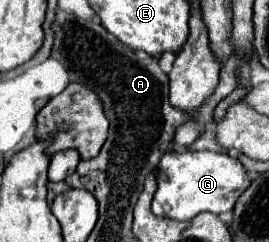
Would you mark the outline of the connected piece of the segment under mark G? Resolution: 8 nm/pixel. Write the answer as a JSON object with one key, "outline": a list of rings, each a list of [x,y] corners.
{"outline":[[[166,152],[158,164],[158,190],[152,200],[152,212],[156,216],[172,220],[190,220],[200,212],[222,214],[232,210],[242,192],[250,186],[250,178],[240,160],[222,152],[194,152],[184,154]]]}

